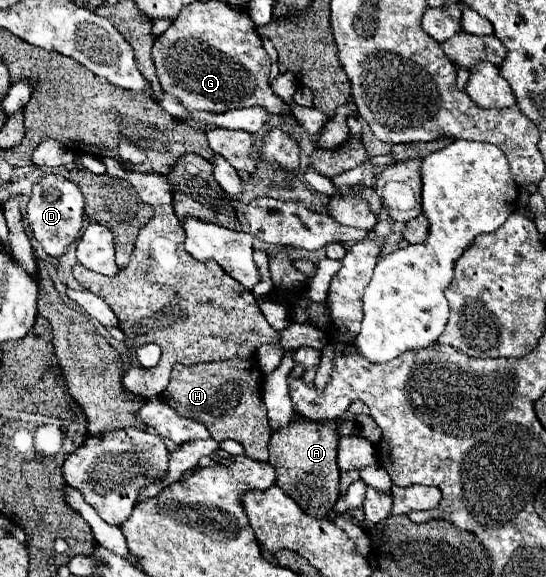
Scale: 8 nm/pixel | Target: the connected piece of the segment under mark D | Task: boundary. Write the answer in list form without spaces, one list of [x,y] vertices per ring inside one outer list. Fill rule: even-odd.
[[[45,175],[31,189],[31,199],[27,203],[27,223],[35,237],[35,241],[45,249],[47,255],[59,259],[67,253],[69,245],[79,239],[83,227],[85,211],[83,211],[83,195],[75,183],[67,181],[61,175]]]

